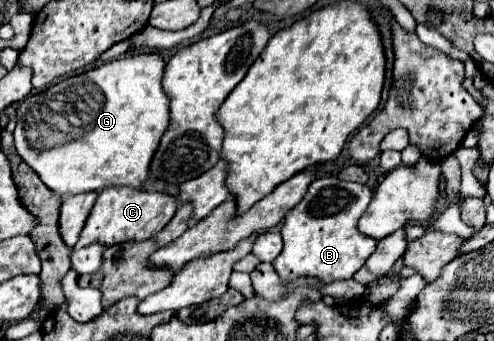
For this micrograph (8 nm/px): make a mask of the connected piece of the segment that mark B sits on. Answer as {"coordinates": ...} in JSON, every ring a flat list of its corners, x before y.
{"coordinates":[[333,175,315,179,303,199,287,213,281,227,285,247,273,261,281,283,285,285,299,277,319,279,323,285,337,279,351,279,377,247,375,239,357,231,357,219,363,215,365,205,369,205,371,195,373,191,367,185,341,181]]}

